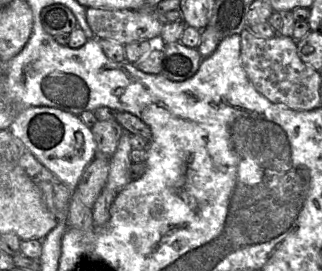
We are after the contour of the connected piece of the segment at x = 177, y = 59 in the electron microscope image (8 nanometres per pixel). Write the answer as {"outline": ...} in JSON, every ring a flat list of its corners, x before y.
{"outline":[[179,41,162,44,161,75,171,81,185,81,198,70,204,57,196,48,189,48]]}

